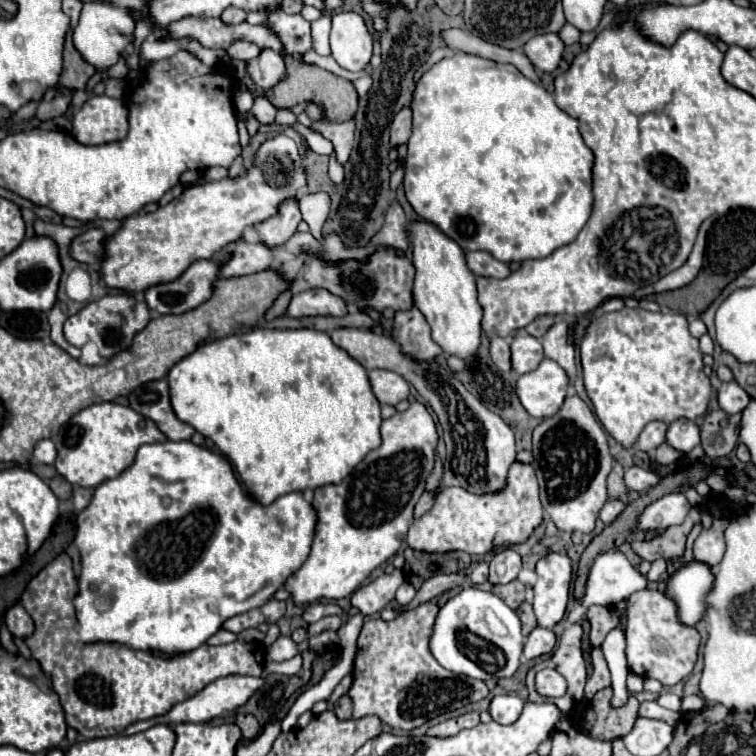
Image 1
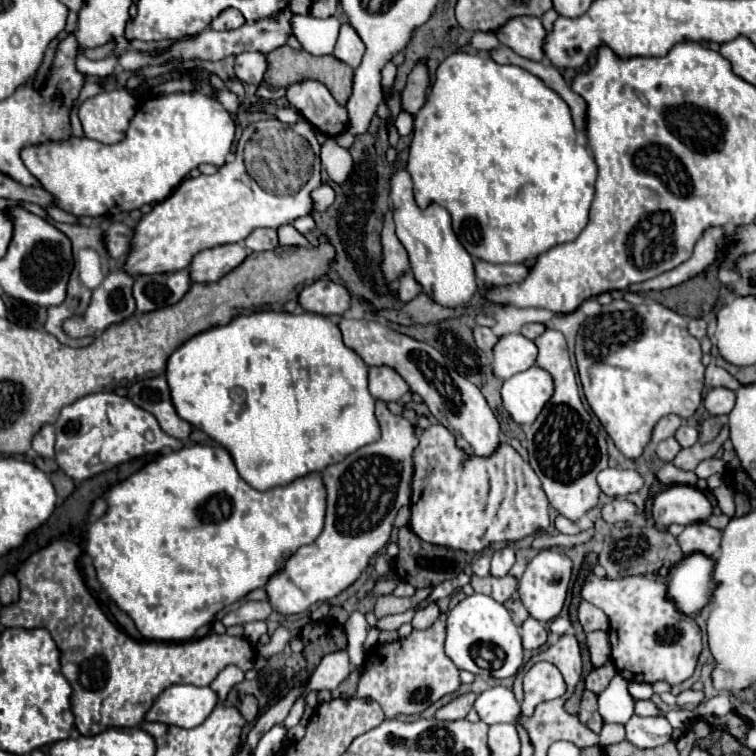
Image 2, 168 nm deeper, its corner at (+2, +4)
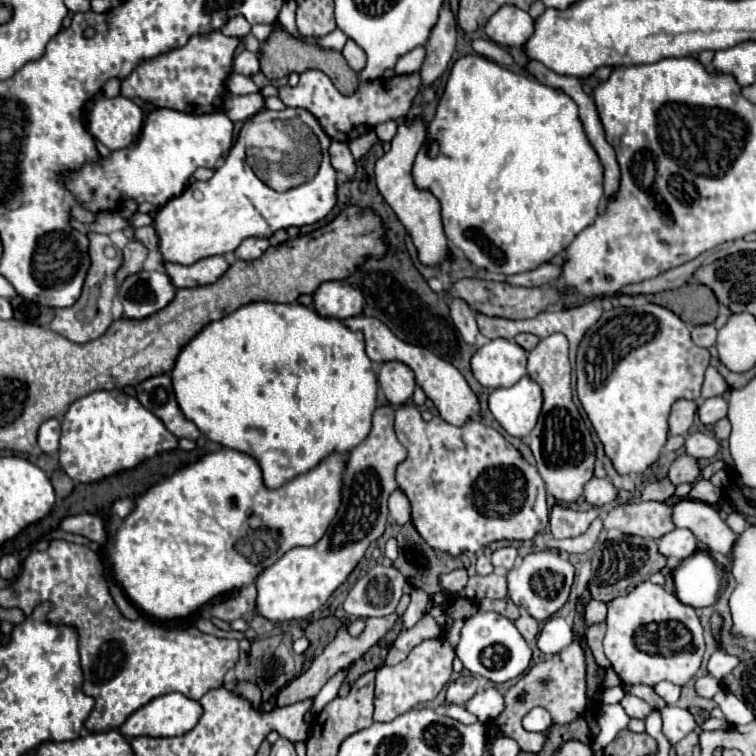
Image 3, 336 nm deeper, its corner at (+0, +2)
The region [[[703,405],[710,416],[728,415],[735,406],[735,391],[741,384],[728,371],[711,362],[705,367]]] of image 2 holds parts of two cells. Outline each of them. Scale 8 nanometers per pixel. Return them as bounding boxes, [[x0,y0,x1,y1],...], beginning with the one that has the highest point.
[[705,362,741,392],[703,387,735,416]]

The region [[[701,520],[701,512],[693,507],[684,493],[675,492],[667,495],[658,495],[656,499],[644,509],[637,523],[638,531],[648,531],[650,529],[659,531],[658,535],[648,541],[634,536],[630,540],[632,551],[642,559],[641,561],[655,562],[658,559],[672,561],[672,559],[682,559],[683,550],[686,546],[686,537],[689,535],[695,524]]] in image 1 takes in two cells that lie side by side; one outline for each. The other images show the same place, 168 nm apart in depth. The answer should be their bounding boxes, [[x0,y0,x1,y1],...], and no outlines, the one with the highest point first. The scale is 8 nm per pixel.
[[637,493,692,532],[630,507,701,563]]

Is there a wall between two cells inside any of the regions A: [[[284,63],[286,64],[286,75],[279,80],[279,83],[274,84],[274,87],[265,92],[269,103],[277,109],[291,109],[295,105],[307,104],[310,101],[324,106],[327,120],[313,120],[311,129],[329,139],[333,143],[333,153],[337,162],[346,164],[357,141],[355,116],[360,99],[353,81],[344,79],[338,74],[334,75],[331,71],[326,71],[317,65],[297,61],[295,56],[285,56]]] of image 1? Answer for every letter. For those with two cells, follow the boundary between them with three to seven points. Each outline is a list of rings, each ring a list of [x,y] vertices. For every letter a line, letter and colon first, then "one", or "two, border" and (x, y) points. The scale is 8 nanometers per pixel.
A: two, border (354, 118), (352, 117), (341, 122), (326, 121)

